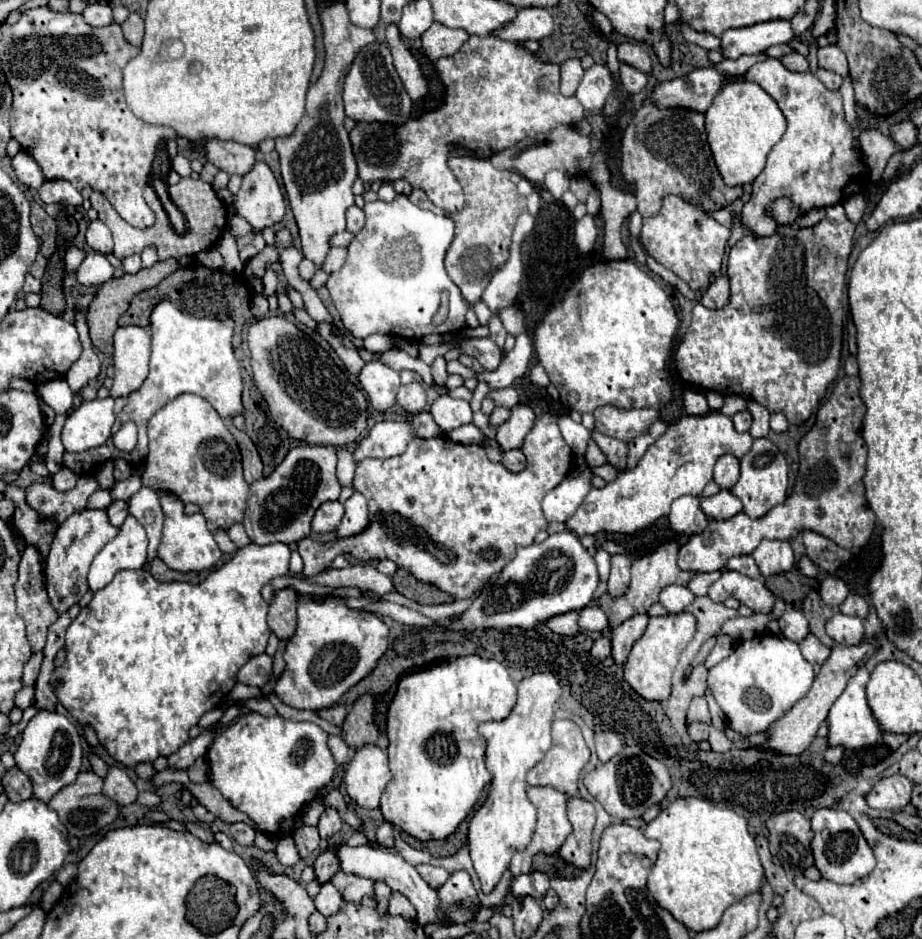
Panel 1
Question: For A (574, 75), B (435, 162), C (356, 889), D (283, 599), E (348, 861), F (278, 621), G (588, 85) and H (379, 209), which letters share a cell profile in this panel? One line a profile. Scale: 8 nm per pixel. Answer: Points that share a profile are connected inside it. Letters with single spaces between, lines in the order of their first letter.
A
B
C
D F
E
G
H

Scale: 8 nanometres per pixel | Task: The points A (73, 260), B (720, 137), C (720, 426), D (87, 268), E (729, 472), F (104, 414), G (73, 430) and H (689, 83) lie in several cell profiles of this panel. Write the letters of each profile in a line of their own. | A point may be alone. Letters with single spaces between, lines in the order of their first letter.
A
B
C
D
E
F G
H

